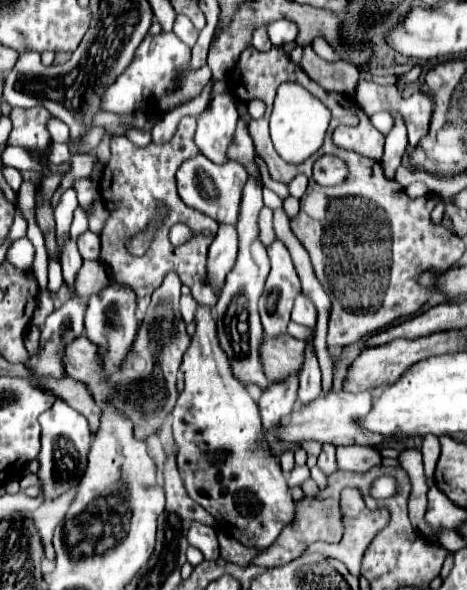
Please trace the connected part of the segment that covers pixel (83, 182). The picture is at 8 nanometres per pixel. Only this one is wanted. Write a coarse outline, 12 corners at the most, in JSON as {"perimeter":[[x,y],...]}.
{"perimeter":[[89,178],[73,182],[79,204],[89,204],[99,198],[99,190]]}

